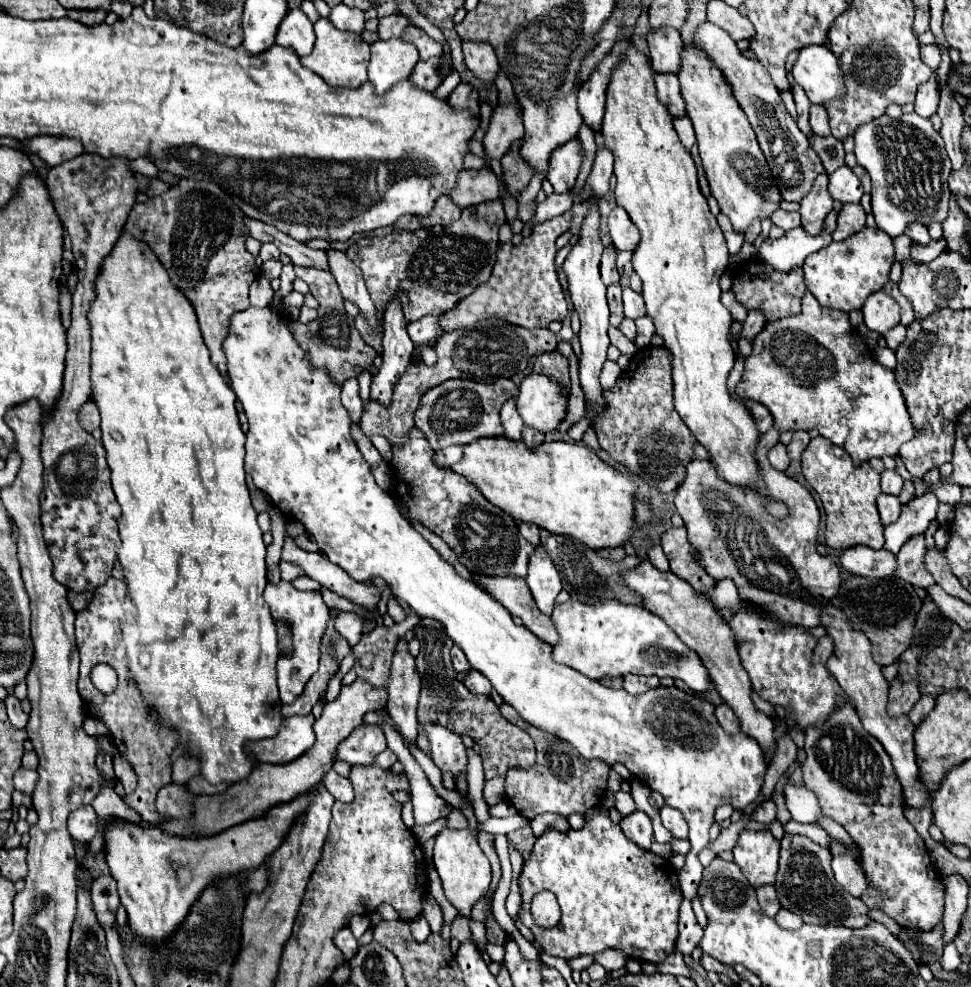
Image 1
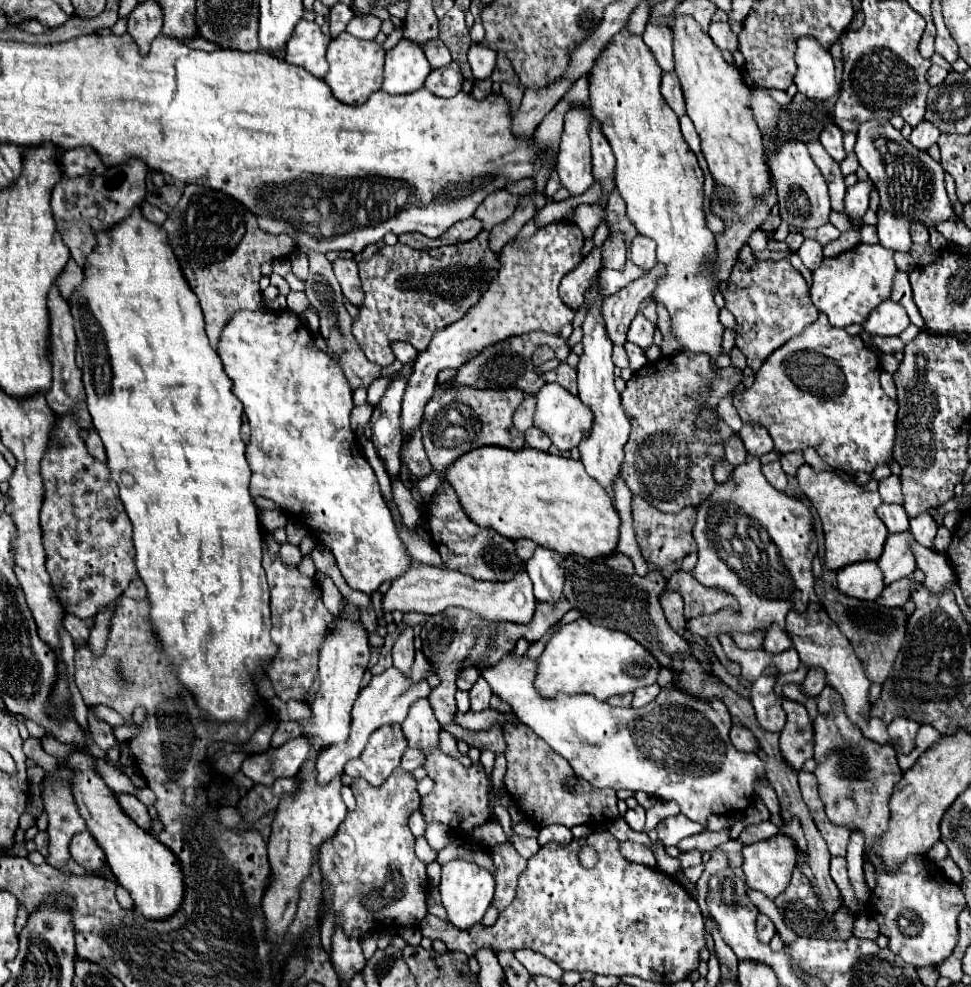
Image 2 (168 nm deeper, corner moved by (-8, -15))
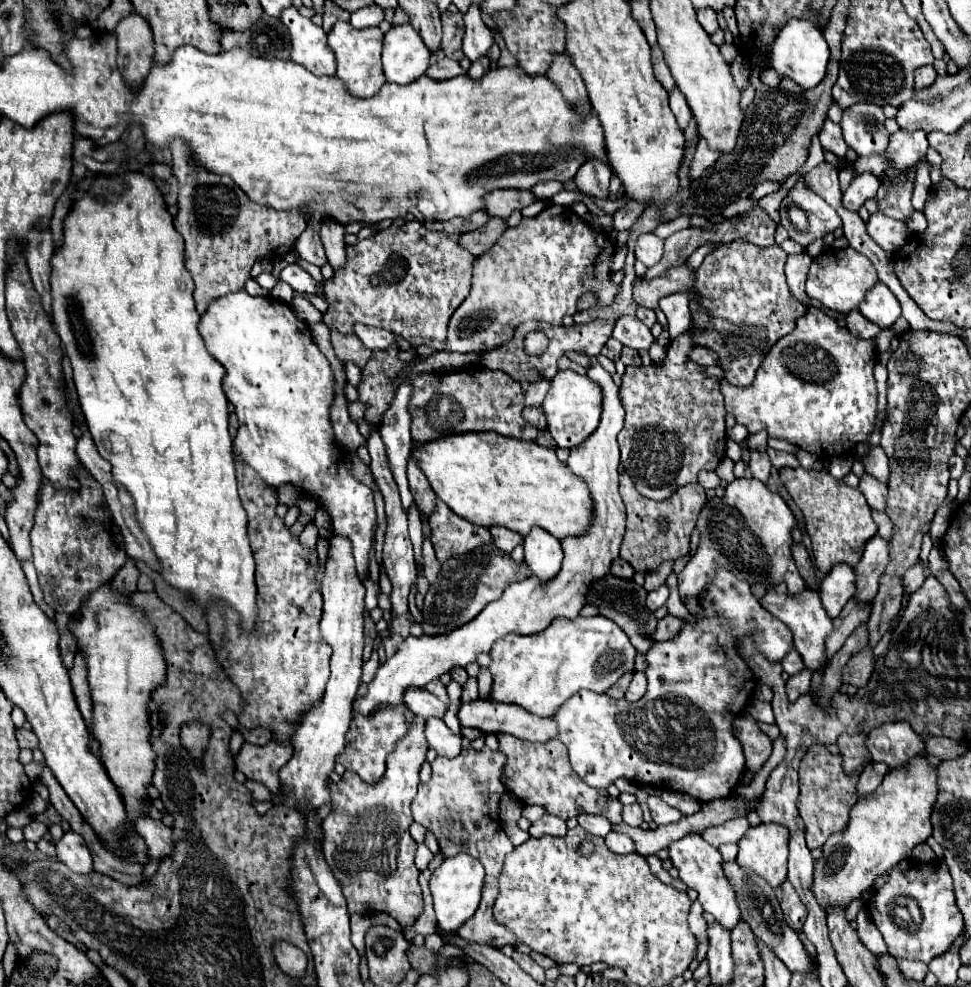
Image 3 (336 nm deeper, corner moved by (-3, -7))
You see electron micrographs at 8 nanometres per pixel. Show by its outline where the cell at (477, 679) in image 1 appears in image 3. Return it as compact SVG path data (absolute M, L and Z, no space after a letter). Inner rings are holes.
M468 677L468 681L464 683L464 691L462 691L462 701L474 701L478 699L478 681L476 677Z

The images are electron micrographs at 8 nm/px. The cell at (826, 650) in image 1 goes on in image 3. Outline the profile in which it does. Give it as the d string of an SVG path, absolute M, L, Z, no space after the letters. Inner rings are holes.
M802 669L800 673L792 675L792 677L786 681L788 699L790 699L790 701L796 701L800 695L808 693L808 691L810 691L810 679L812 679L812 671L810 671L810 669Z

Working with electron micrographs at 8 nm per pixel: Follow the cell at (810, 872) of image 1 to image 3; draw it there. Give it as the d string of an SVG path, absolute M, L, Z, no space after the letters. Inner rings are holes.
M786 879L778 889L776 889L776 899L780 901L782 913L786 923L796 931L802 927L802 923L806 921L806 907L802 905L802 901L798 899L792 883Z

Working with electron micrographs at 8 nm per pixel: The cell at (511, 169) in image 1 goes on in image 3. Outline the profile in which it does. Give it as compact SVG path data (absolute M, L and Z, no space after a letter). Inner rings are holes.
M492 217L484 227L480 227L478 231L470 231L466 235L460 237L460 247L464 247L466 251L470 251L472 255L482 255L486 253L498 239L500 235L508 229L506 219L500 217Z

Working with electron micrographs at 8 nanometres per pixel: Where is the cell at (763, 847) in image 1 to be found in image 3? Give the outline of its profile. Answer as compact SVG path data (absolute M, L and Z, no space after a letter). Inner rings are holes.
M778 823L750 827L750 831L738 841L736 863L752 869L772 887L778 887L786 879L786 859L788 831Z

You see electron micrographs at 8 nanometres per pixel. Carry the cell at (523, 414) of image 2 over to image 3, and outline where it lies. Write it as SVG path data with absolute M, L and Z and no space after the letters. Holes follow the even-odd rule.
M542 379L542 381L536 381L536 383L530 383L528 389L524 391L524 399L526 399L526 405L532 407L532 405L540 405L544 401L544 395L550 387L550 381Z

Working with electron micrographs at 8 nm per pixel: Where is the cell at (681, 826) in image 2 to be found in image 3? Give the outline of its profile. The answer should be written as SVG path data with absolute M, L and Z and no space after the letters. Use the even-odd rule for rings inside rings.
M648 797L648 807L650 807L650 813L652 813L652 821L654 821L658 827L676 823L676 821L680 821L680 819L684 817L682 811L678 811L676 807L670 807L670 805L664 803L660 797Z

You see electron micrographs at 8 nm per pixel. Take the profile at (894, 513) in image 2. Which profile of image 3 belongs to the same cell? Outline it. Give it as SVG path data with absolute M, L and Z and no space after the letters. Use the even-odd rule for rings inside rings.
M864 473L862 479L860 479L860 491L864 493L868 505L874 511L886 511L886 499L888 499L886 485L878 483L874 477L870 477L868 473Z

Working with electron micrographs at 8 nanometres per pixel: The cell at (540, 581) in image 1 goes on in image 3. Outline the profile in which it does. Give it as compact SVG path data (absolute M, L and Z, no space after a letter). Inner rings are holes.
M534 527L530 535L524 537L524 561L530 567L532 577L546 583L554 579L562 565L560 541L554 539L548 531Z

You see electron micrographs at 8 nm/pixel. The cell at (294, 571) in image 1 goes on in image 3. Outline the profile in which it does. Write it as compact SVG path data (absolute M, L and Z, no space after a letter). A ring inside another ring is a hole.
M306 525L298 539L302 541L302 545L308 551L316 551L316 541L318 541L318 529L316 529L316 525Z

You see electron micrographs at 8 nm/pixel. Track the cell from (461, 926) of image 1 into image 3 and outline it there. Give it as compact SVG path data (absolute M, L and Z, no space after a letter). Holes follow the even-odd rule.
M422 871L420 873L420 887L422 887L424 913L417 918L415 923L407 928L403 935L407 941L411 942L417 934L430 935L436 929L436 915L434 905L432 905L432 895L428 887L428 879L430 879L430 871Z

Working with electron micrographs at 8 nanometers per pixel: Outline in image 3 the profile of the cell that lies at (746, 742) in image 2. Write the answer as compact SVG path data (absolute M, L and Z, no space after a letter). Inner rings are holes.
M740 713L734 719L732 727L734 727L736 739L742 743L744 757L746 757L746 769L752 775L756 775L772 753L772 741L758 729L756 721L748 713Z

